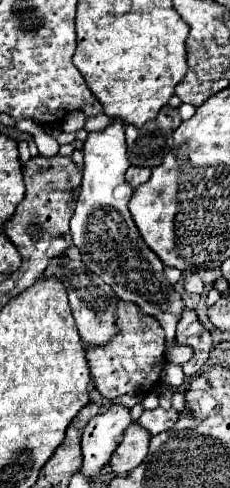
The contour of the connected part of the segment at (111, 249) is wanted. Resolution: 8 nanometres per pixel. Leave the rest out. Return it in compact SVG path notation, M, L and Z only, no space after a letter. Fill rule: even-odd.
M113 119L113 123L101 133L89 133L83 149L83 183L77 201L75 215L71 219L73 245L79 247L81 261L99 275L113 293L129 303L135 303L143 315L149 315L161 323L165 329L167 361L173 365L183 365L191 359L189 347L179 347L171 337L175 337L175 327L183 313L183 299L175 287L167 281L163 273L163 263L147 247L139 235L127 203L133 195L133 187L125 181L125 171L129 169L123 123ZM117 215L117 217L115 217Z

